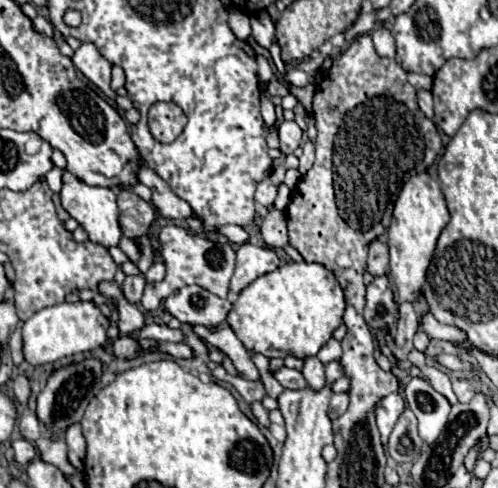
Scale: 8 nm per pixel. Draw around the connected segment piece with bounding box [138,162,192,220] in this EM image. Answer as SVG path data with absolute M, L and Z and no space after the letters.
M144 162L140 166L138 180L154 192L154 208L162 218L168 218L168 220L178 220L180 218L180 220L184 220L184 218L192 216L192 208L182 198L178 198L168 188L168 184L162 178L158 178L158 174L154 170L150 170Z

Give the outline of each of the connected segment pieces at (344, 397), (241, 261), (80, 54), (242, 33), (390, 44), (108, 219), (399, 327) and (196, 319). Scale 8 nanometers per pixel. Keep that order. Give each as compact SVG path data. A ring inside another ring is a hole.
M334 394L330 398L330 420L336 420L348 408L348 394Z
M250 242L242 244L236 252L236 270L230 280L230 294L240 294L258 276L268 274L280 266L280 258L272 248L260 248Z
M82 44L76 50L72 62L108 98L116 98L116 92L110 88L110 62L96 50L94 44Z
M230 12L230 16L228 16L228 26L232 28L232 32L234 32L240 40L246 40L246 38L250 36L250 32L252 32L252 28L250 28L250 18L248 18L246 14L242 14L242 12Z
M378 28L372 32L372 40L374 40L374 48L380 56L386 58L394 58L394 38L386 28Z
M64 172L64 186L60 190L60 198L62 198L62 208L88 232L90 242L100 244L104 248L112 248L120 244L122 230L118 224L118 206L116 206L114 190L102 186L88 186L76 180L72 174Z
M404 302L400 304L400 320L396 324L396 346L394 346L394 358L396 360L406 360L406 354L414 348L412 338L418 332L418 316L412 308L412 303Z
M184 286L176 290L166 298L164 306L182 324L202 324L208 328L222 324L232 310L230 300L218 298L200 286Z

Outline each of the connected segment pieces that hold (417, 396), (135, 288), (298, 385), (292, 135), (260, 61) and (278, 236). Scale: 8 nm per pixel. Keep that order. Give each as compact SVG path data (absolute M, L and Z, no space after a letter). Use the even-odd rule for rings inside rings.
M412 378L408 382L406 402L418 418L420 438L432 444L448 422L448 414L452 408L450 402L422 378Z
M126 276L126 280L124 280L124 296L126 296L126 300L130 304L138 304L140 298L142 298L144 286L146 286L146 280L142 276Z
M282 368L282 370L278 370L276 374L274 374L274 378L284 386L284 388L288 388L288 390L302 390L302 388L306 388L306 380L304 380L304 376L302 376L302 372L298 372L298 370L290 370L290 368Z
M284 120L280 126L278 126L278 134L280 134L280 150L284 154L292 154L298 146L300 146L300 140L302 140L302 130L296 122L288 122Z
M261 55L256 56L256 61L258 65L258 71L257 74L260 76L260 82L262 84L268 84L270 80L272 80L272 68L270 68L270 64L268 64L268 60Z
M270 208L270 212L260 224L260 230L262 230L264 242L272 248L284 248L289 243L285 212L278 212L276 208Z

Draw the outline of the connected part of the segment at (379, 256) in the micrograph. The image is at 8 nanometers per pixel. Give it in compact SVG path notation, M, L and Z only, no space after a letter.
M374 240L370 244L368 252L368 272L372 276L384 276L388 272L388 246L380 240Z

